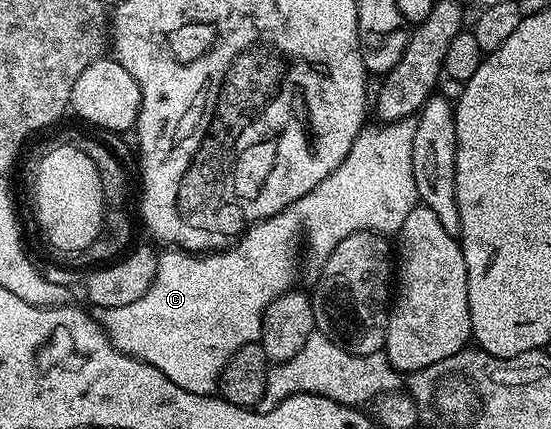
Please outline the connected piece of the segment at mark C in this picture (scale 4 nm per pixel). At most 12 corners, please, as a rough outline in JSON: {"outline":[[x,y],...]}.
{"outline":[[415,121],[369,125],[346,160],[223,250],[165,249],[104,310],[124,354],[217,389],[266,308],[359,230],[418,204]]}

